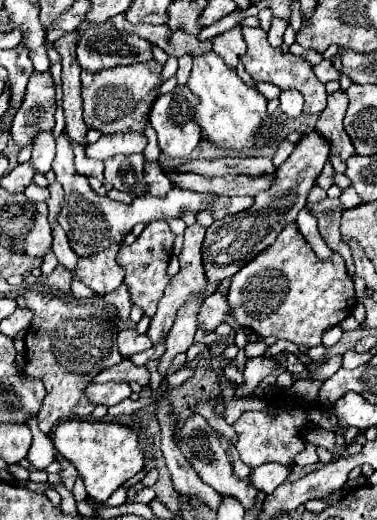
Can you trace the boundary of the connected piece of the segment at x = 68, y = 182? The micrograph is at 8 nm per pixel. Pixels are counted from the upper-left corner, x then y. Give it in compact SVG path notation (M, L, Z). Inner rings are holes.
M60 135L56 138L56 155L53 160L53 172L57 174L57 182L63 186L65 190L65 202L63 208L57 216L61 228L65 230L71 250L81 256L93 256L95 252L103 252L107 250L111 244L121 244L123 236L129 234L133 230L135 224L139 222L153 222L153 220L165 220L169 222L171 218L181 218L183 210L191 210L195 214L201 212L205 200L207 200L207 212L213 216L213 220L223 220L229 214L237 214L243 212L247 208L251 208L251 204L255 202L251 196L217 196L217 194L199 194L199 192L191 192L191 190L183 190L183 188L173 188L167 196L157 198L157 196L141 196L141 198L133 198L131 204L121 204L115 202L107 196L99 196L91 190L91 186L87 184L87 178L83 174L79 174L73 166L73 148L68 137Z

